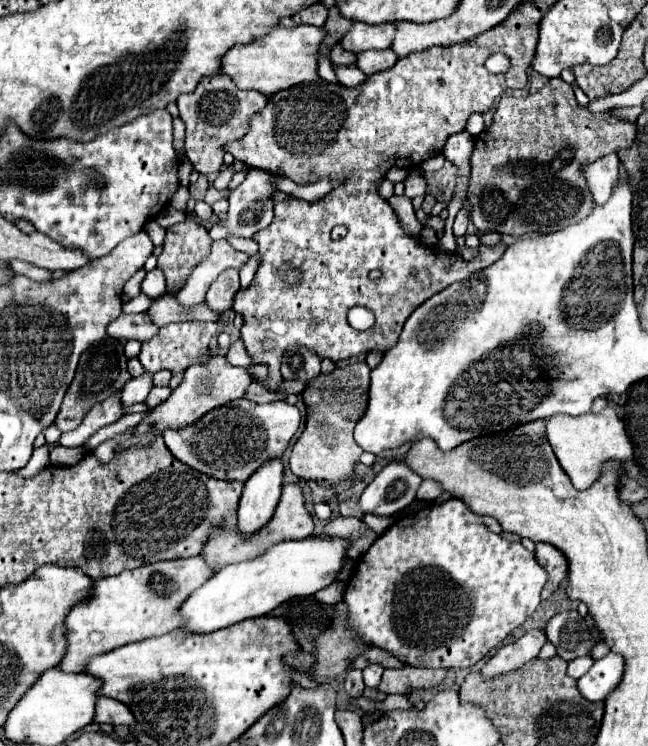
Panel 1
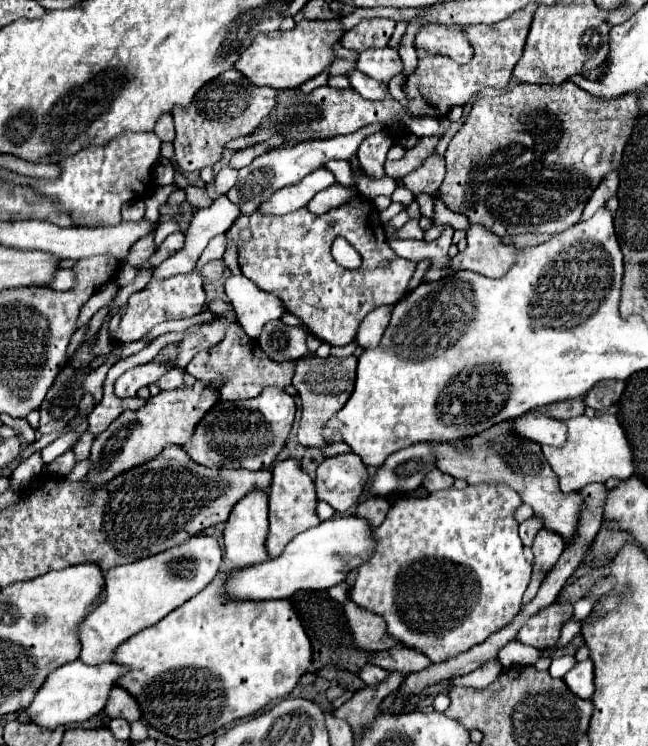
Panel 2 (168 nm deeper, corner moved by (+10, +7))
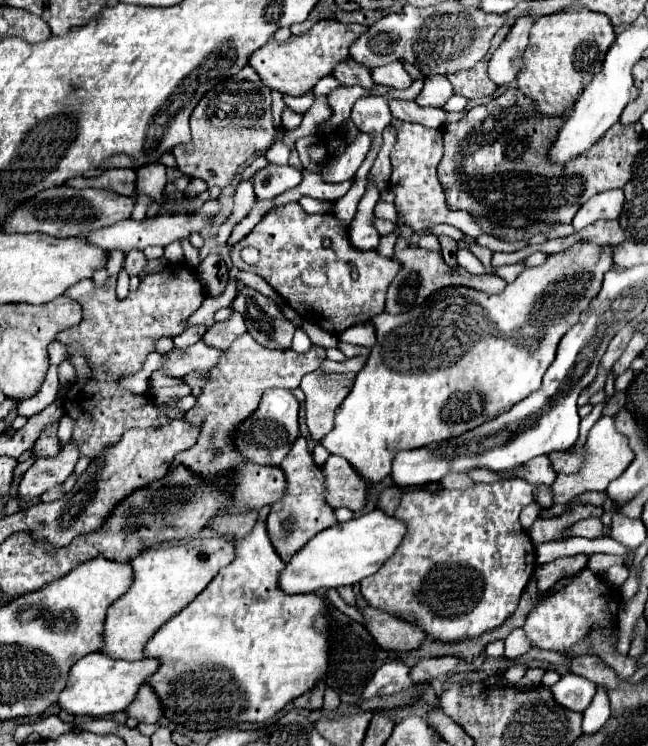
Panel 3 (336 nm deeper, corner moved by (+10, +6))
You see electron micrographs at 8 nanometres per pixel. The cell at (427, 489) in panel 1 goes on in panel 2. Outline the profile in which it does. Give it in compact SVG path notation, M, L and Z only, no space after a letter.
M437 469L435 471L429 471L421 483L421 487L425 487L427 491L441 491L441 489L449 489L453 485L453 477L449 477L447 473L439 473Z

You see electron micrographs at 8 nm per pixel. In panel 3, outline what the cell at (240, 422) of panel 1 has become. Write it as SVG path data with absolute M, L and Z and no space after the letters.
M271 388L263 394L257 412L253 416L249 416L249 420L245 420L243 426L239 426L235 444L237 444L237 450L241 450L241 454L245 454L245 458L249 462L281 464L281 460L289 454L297 436L299 436L299 402L297 402L297 398L293 396L291 390Z

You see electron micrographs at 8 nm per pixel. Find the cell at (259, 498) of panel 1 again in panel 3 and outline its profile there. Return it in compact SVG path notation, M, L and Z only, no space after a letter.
M257 522L253 532L247 538L237 540L235 546L237 546L235 548L237 558L215 576L215 580L183 610L183 614L177 614L165 626L161 626L161 630L157 630L157 634L145 646L145 656L161 658L161 666L149 678L149 684L157 690L157 694L163 702L165 718L169 718L171 722L175 722L179 726L191 728L191 730L219 730L219 728L231 728L239 722L265 722L267 718L271 718L279 710L283 710L289 702L293 702L301 694L313 690L325 678L327 668L329 668L329 638L331 638L331 634L329 634L329 626L331 626L329 608L319 594L285 594L279 588L279 574L285 568L285 562L277 556L277 552L271 546L267 530L265 530L265 522Z

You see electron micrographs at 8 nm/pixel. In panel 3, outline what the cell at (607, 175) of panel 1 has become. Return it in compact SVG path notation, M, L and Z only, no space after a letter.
M613 188L599 192L579 208L579 212L573 218L573 228L579 232L597 220L617 220L623 212L623 204L625 204L623 190Z

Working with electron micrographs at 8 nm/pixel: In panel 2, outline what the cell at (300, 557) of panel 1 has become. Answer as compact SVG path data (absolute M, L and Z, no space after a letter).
M333 517L329 521L311 527L295 535L279 557L267 559L257 565L239 567L227 571L223 585L225 601L267 601L287 599L297 591L319 591L329 589L345 579L345 575L359 567L373 553L371 529L365 519L359 517Z

